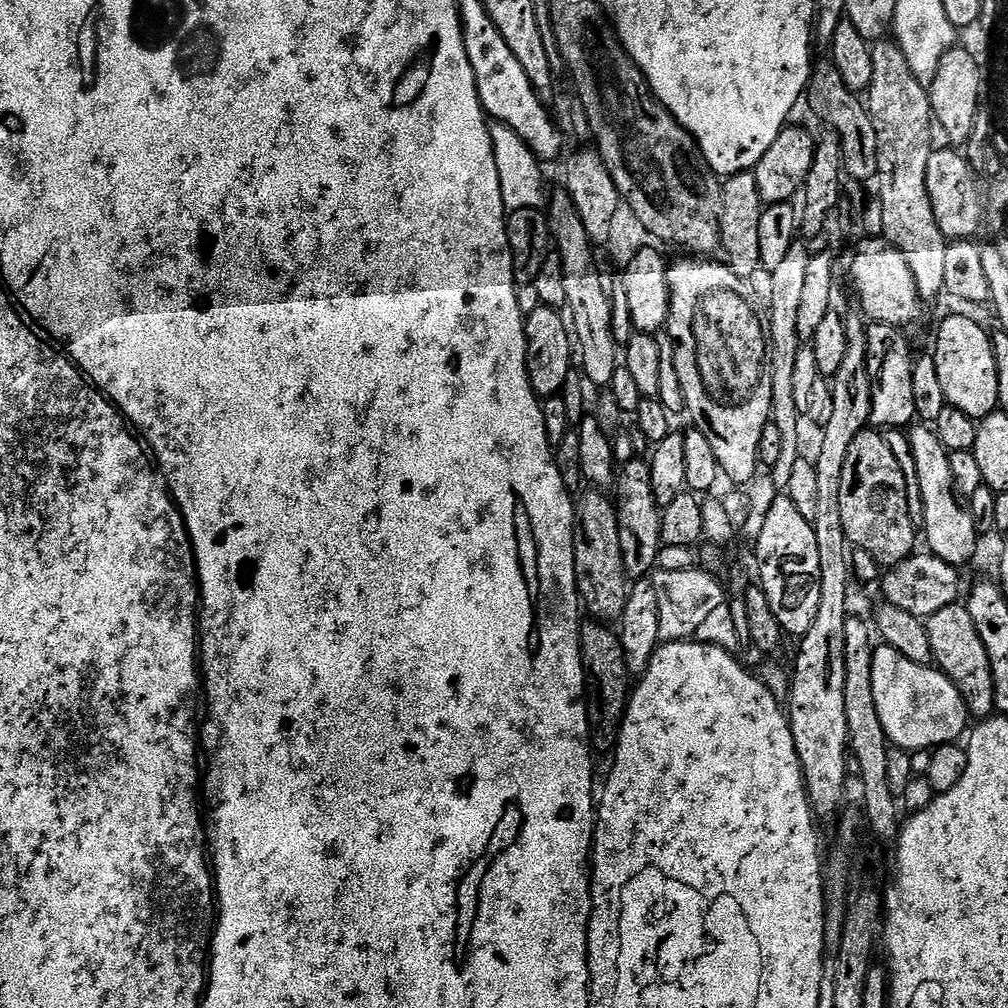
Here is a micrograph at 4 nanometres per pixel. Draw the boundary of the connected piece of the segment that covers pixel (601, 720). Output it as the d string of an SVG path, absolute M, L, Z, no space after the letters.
M584 622L580 626L580 657L584 663L586 684L590 689L590 711L588 713L588 734L593 753L615 753L620 740L620 726L630 699L630 673L622 650L622 642L607 623Z

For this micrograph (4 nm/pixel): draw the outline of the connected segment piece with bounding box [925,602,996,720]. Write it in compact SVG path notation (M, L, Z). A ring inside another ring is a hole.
M957 602L938 610L937 614L927 617L925 628L935 665L954 682L967 704L969 715L976 720L990 718L995 713L996 706L992 663L967 605Z

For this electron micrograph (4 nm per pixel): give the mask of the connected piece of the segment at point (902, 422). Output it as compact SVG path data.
M872 322L867 326L869 328L866 363L868 377L872 383L872 405L868 423L876 430L907 429L917 419L914 410L914 374L912 373L914 351L912 352L907 338L900 333L903 331L897 325Z

